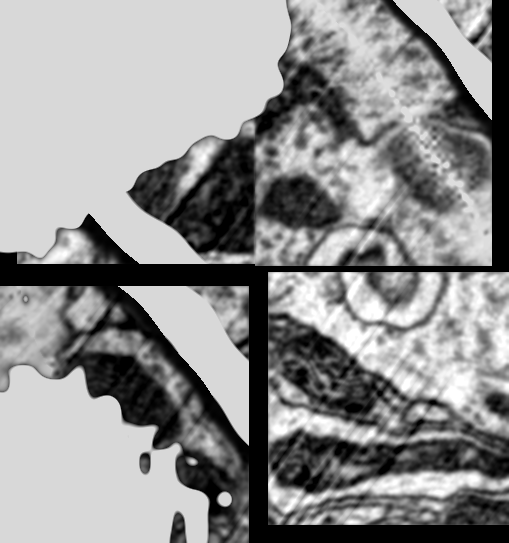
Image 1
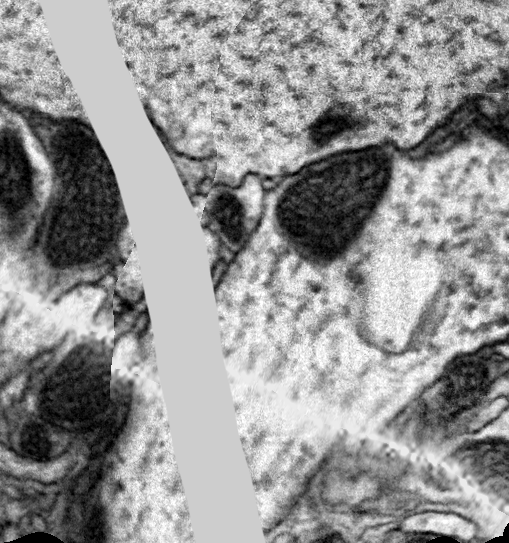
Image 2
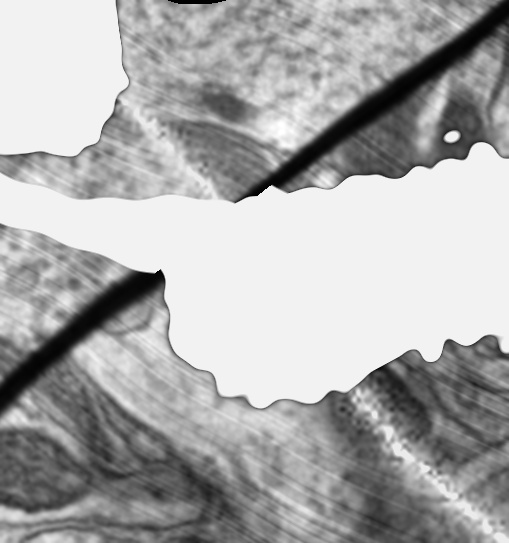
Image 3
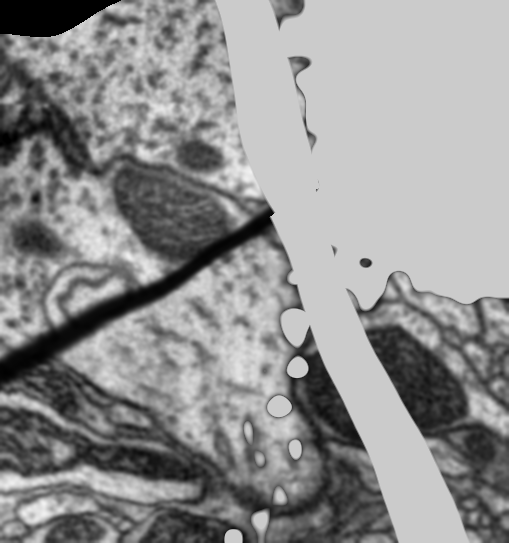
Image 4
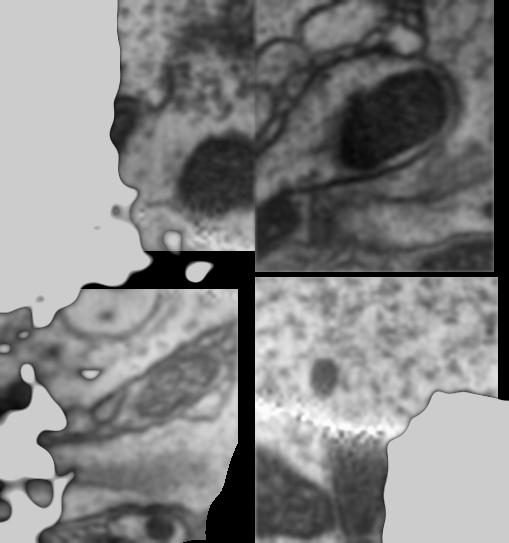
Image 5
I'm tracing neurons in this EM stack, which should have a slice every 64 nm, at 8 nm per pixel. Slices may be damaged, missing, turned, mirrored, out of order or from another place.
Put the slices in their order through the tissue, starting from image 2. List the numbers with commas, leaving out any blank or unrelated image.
2, 3, 4, 1, 5

